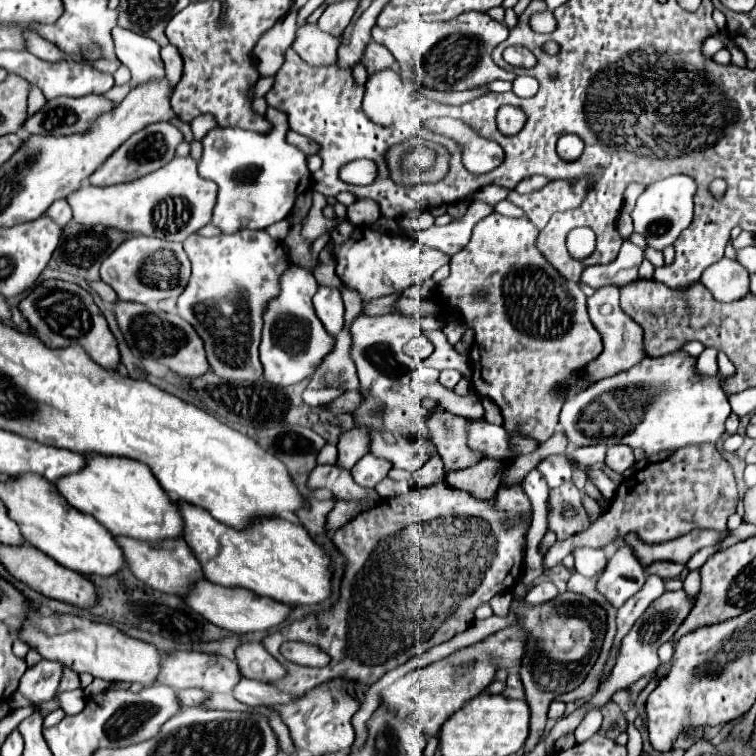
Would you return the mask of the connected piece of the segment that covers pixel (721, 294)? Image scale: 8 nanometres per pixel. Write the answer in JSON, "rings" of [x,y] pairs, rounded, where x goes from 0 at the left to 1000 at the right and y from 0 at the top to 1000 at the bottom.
{"rings":[[[954,341],[948,349],[938,352],[927,365],[927,373],[951,399],[970,399],[991,386],[991,360],[964,341]]]}

